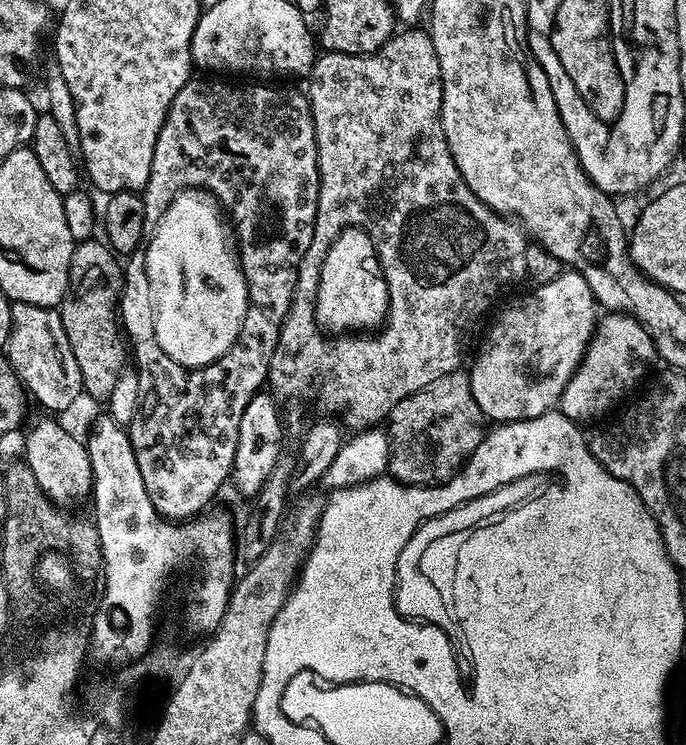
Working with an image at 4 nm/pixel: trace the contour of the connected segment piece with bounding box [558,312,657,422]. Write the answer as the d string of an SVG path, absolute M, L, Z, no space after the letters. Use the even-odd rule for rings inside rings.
M624 312L601 315L582 362L560 396L558 410L567 420L577 422L592 420L610 411L643 378L644 371L656 359L656 347L650 334L633 316Z

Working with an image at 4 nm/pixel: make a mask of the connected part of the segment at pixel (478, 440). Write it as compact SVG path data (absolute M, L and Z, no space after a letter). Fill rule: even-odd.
M457 370L402 398L386 421L389 440L387 471L401 484L442 484L455 476L484 441L486 417L474 402L469 373ZM485 424L485 426L484 426Z

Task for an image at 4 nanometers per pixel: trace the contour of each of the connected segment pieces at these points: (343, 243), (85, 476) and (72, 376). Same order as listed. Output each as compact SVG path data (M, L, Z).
M344 228L327 251L319 275L315 302L317 327L332 334L377 329L387 317L388 284L369 234L363 228Z
M44 418L48 420L40 420L28 432L28 437L24 440L24 456L23 459L30 466L30 470L34 474L34 478L38 478L38 486L42 486L42 490L57 506L68 506L71 500L89 499L92 490L92 471L90 470L90 458L88 450L83 439L79 440L76 436L71 436L62 425L59 419Z
M12 304L12 325L6 345L8 364L16 371L17 378L24 385L24 391L45 408L45 413L60 414L64 412L84 392L82 370L78 370L78 362L74 358L74 350L70 350L70 338L66 338L66 326L62 326L62 318L56 308L43 308L33 304Z

